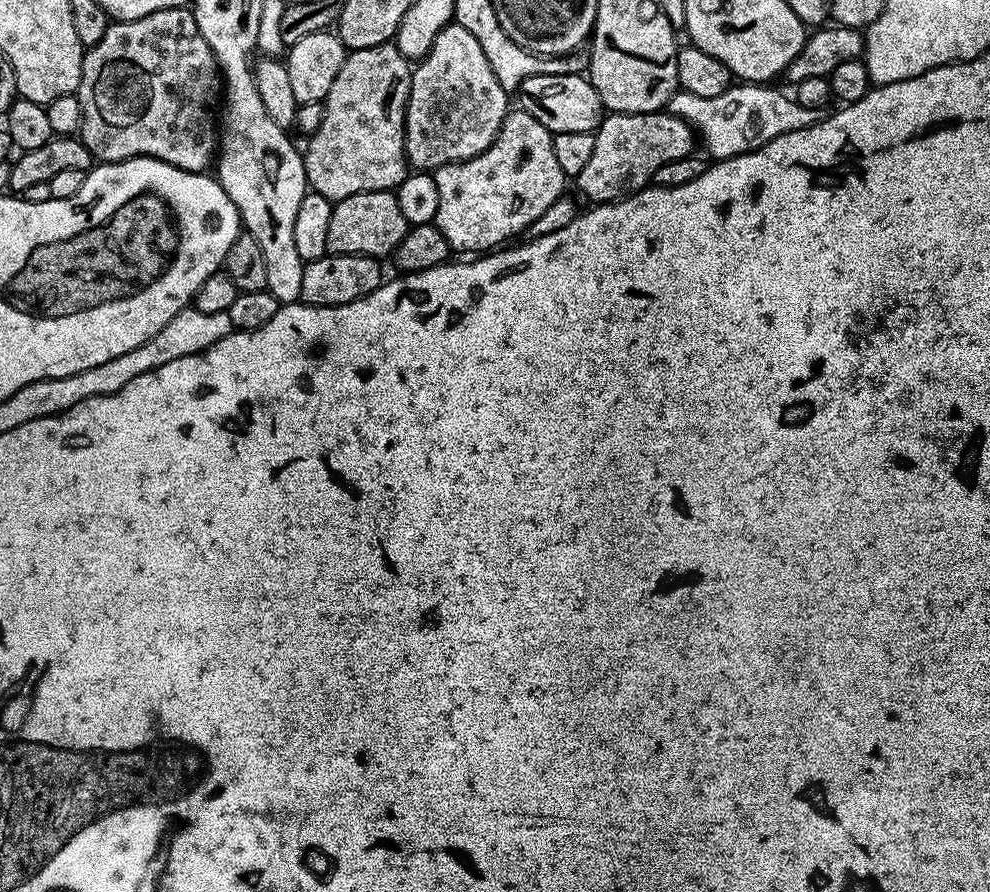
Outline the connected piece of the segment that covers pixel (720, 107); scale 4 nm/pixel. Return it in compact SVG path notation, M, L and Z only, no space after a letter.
M740 82L733 87L726 89L722 94L718 94L718 98L698 98L698 94L690 94L689 92L678 90L675 92L675 94L672 95L672 99L670 101L670 110L674 115L682 117L682 119L684 119L685 122L688 123L689 126L695 131L697 137L699 137L699 139L702 141L703 147L704 144L706 147L708 147L709 153L707 152L707 155L711 157L713 161L728 160L732 156L741 156L747 152L758 150L766 142L770 142L782 134L790 134L790 130L802 130L803 128L808 128L811 124L816 123L818 114L814 110L806 110L806 106L802 106L799 104L799 102L797 102L796 99L790 98L789 93L787 96L786 93L779 92L778 89L772 87L776 86L769 86L764 82Z

